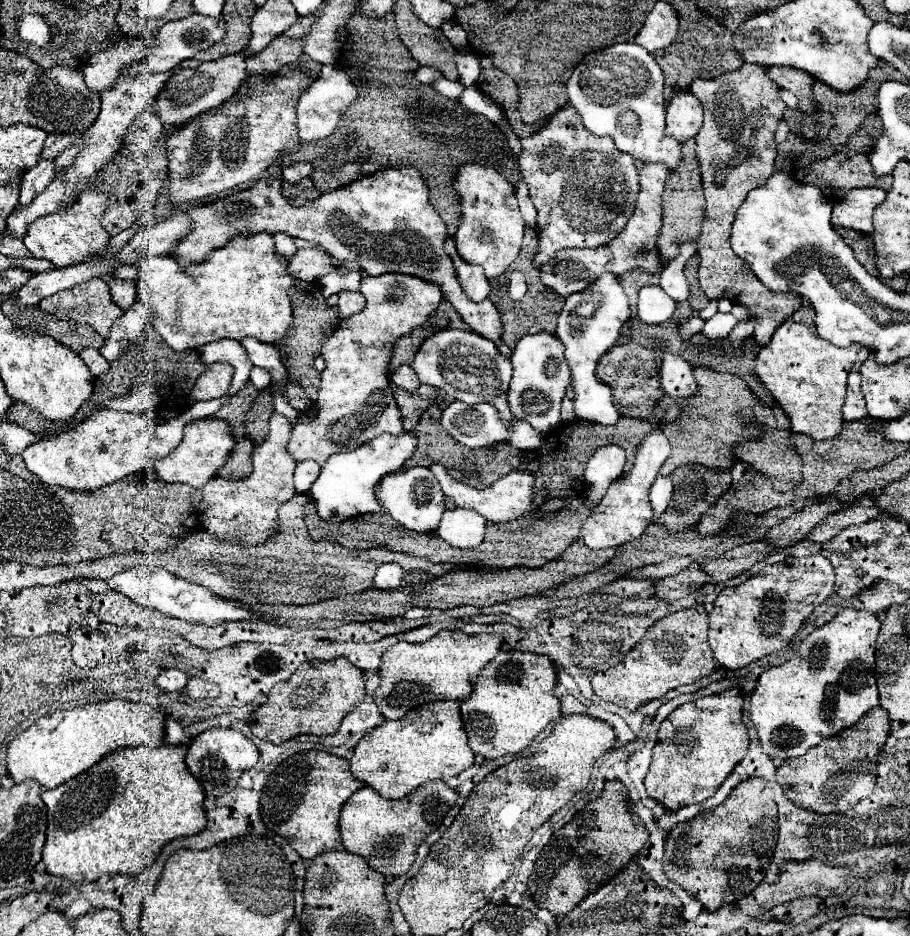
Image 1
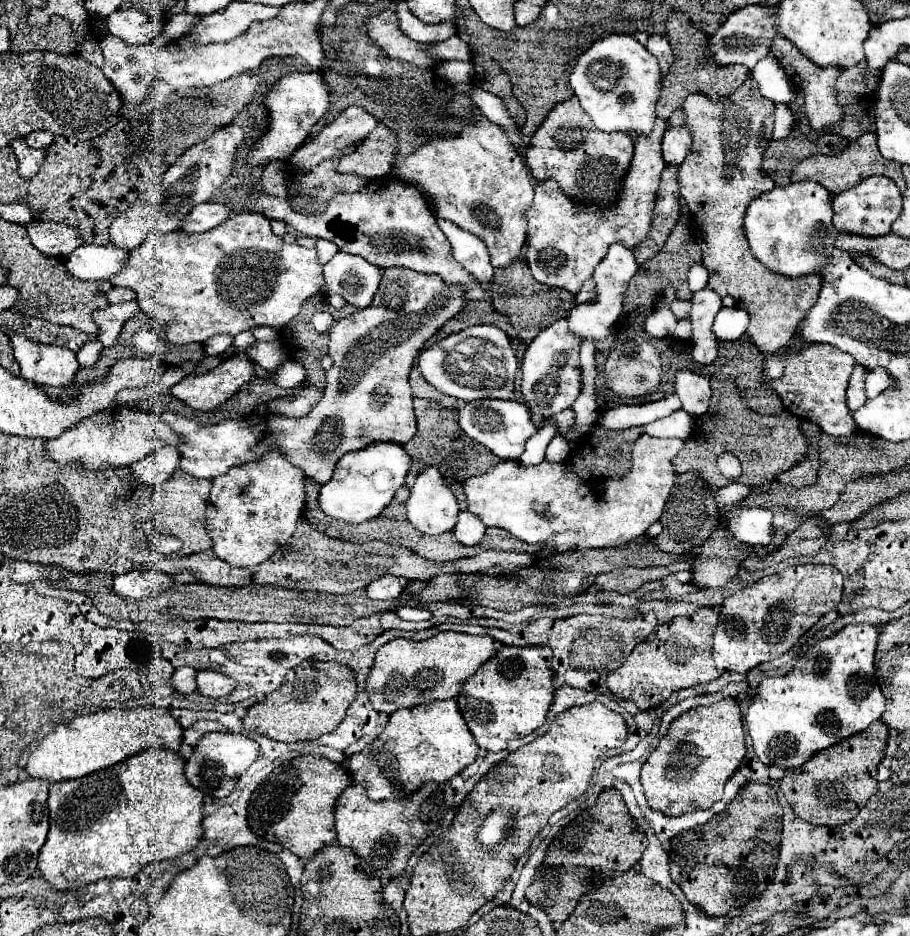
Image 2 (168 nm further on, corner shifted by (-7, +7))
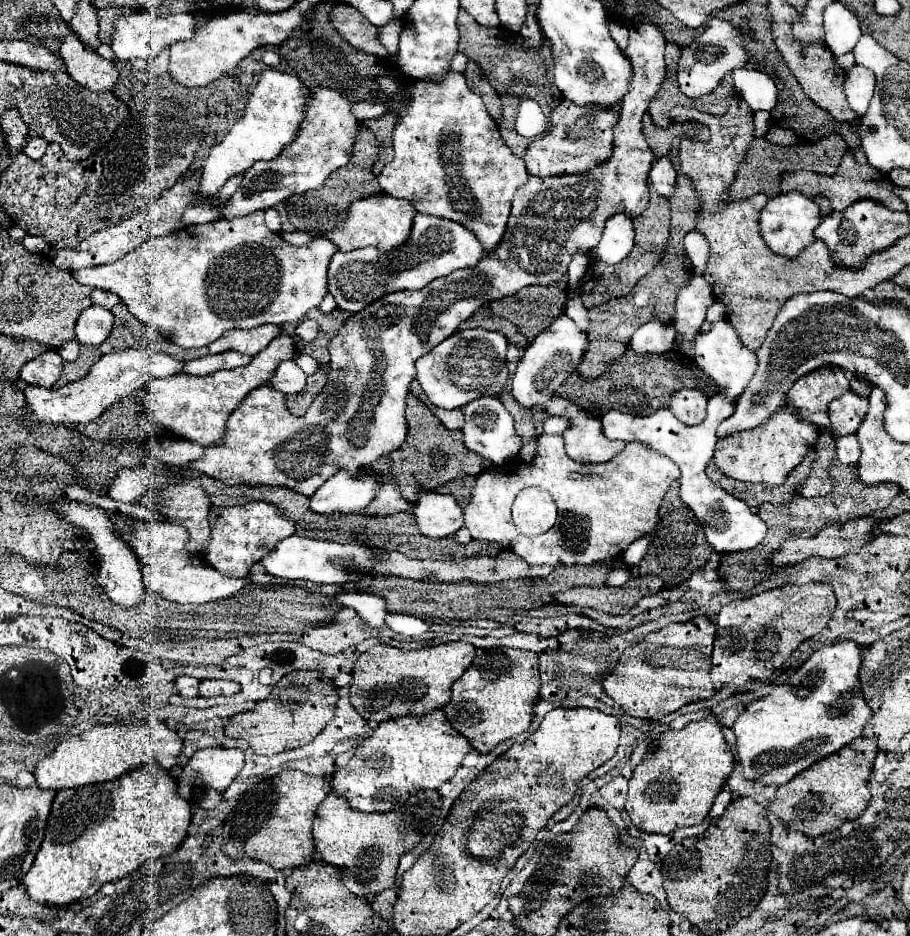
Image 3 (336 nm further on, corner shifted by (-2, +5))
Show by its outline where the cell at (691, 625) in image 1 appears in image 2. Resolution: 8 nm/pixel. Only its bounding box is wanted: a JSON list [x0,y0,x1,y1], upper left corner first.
[607,608,719,710]

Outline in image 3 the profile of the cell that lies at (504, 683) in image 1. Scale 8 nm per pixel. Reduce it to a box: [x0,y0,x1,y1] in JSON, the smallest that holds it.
[442,648,538,754]

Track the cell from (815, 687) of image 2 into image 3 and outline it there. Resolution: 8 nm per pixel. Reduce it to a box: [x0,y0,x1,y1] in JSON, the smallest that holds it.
[734,640,872,786]

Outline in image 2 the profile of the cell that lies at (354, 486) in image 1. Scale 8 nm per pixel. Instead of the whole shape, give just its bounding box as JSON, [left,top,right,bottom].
[319,444,411,522]

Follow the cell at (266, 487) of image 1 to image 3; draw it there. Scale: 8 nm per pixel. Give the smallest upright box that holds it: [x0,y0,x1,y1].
[206,502,296,578]

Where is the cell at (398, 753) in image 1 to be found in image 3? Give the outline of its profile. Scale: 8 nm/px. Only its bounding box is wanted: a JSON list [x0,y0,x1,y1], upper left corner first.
[332,708,470,812]

